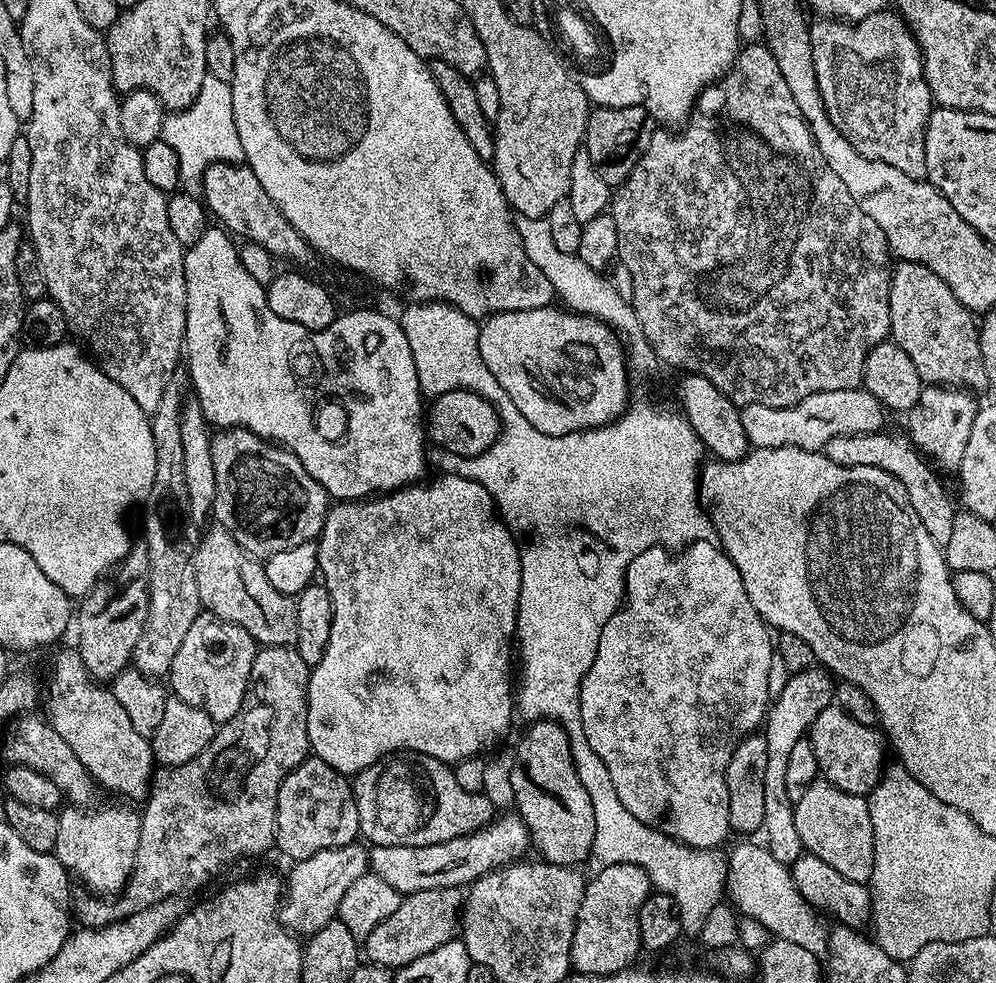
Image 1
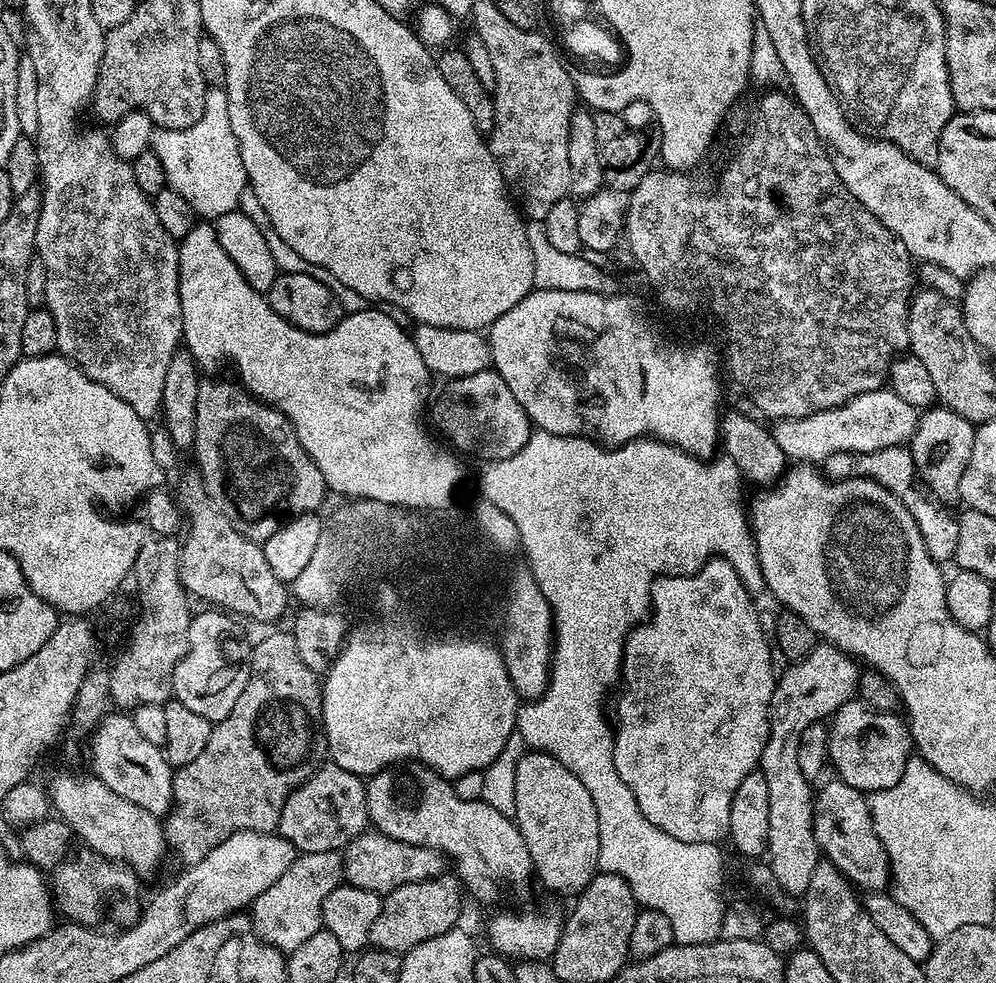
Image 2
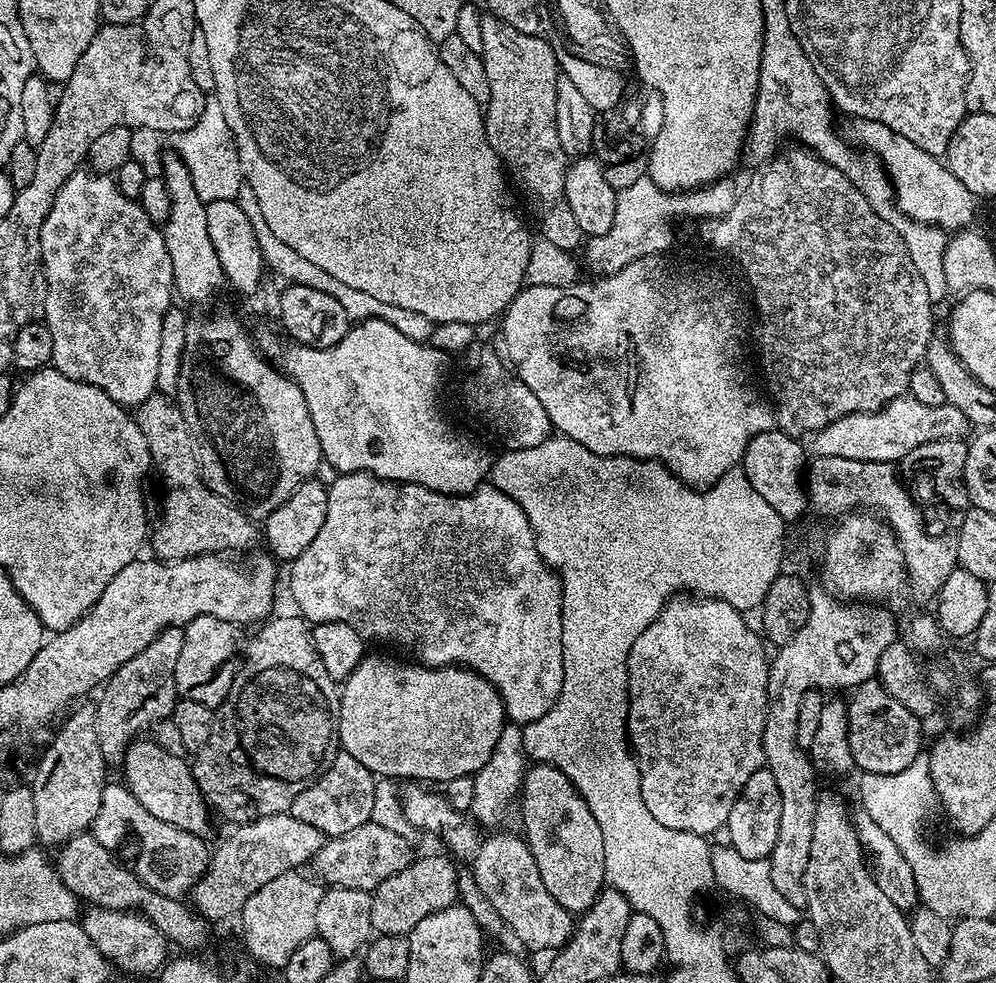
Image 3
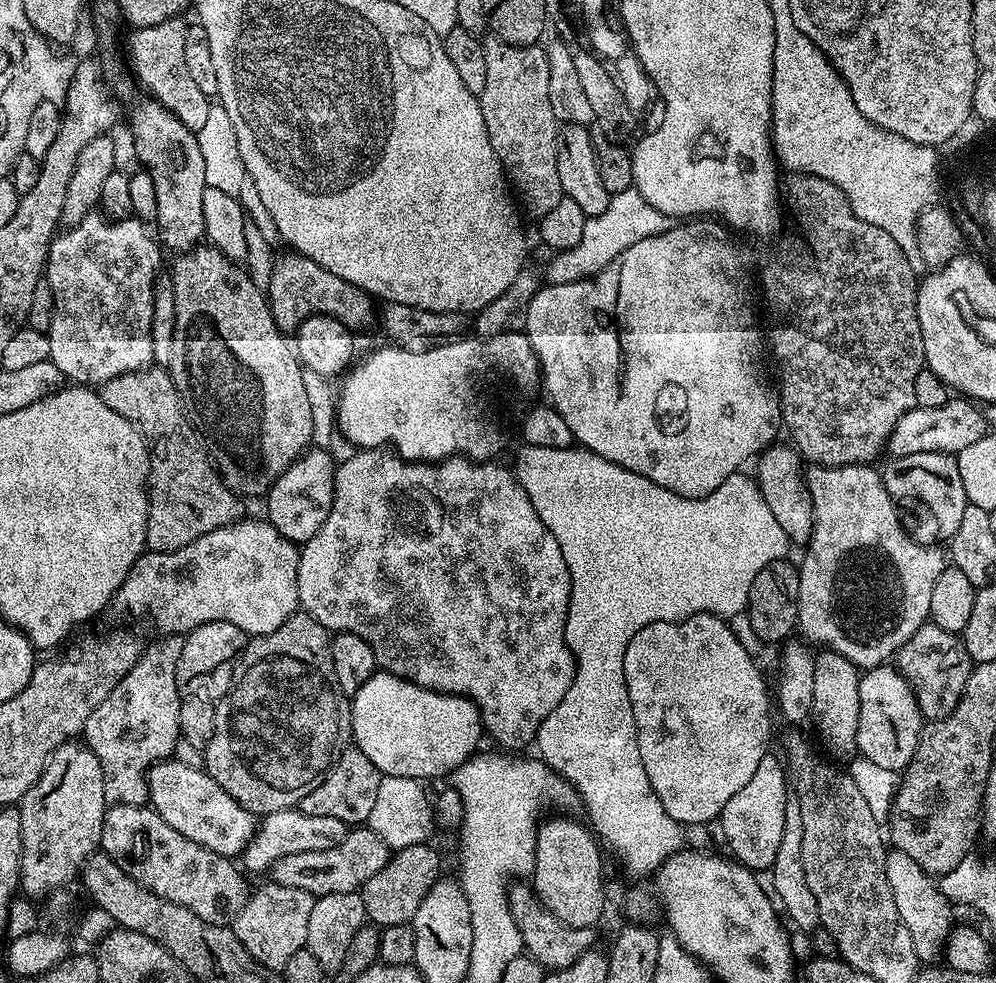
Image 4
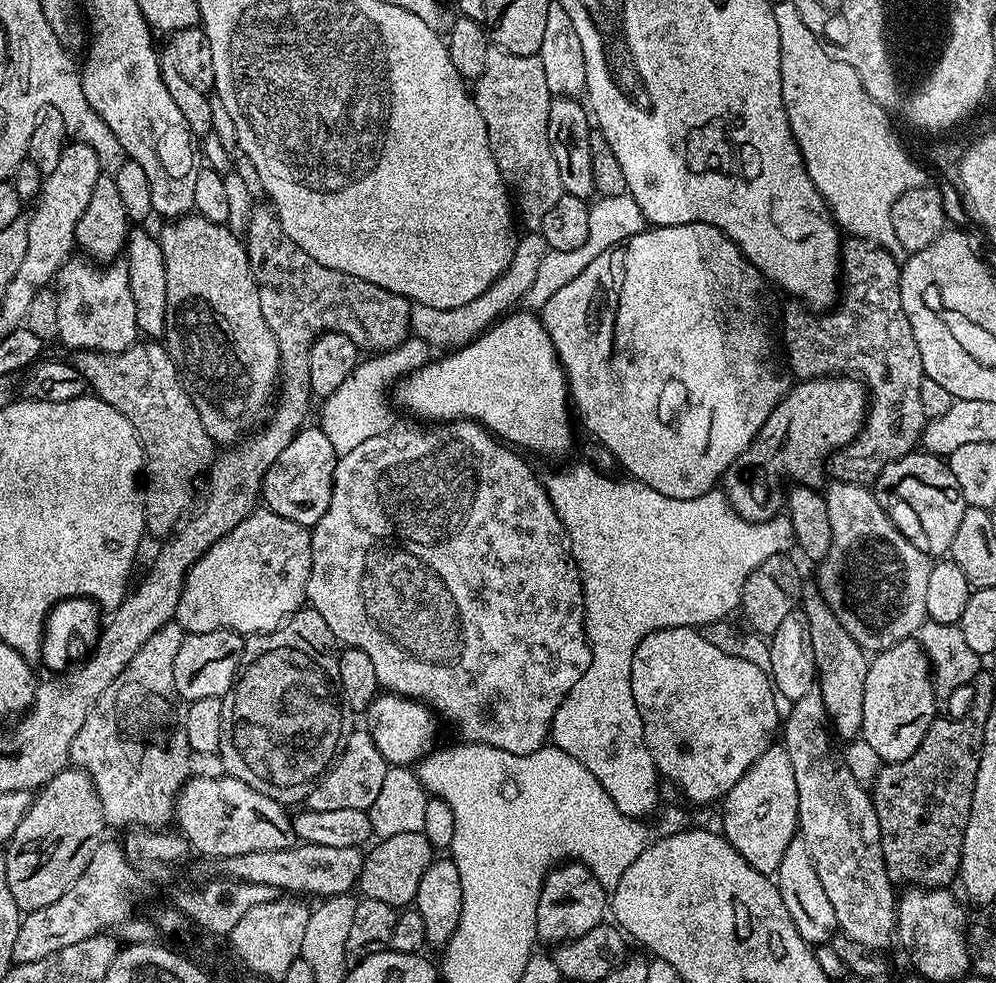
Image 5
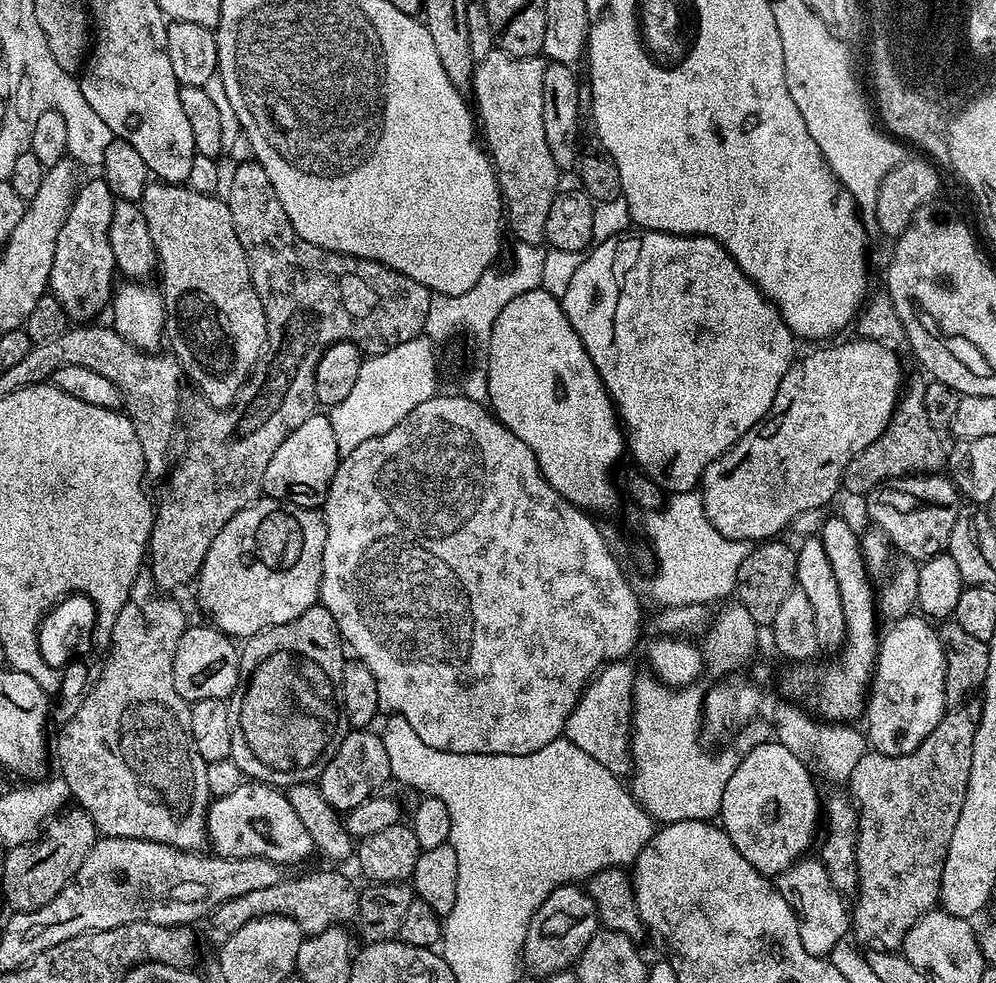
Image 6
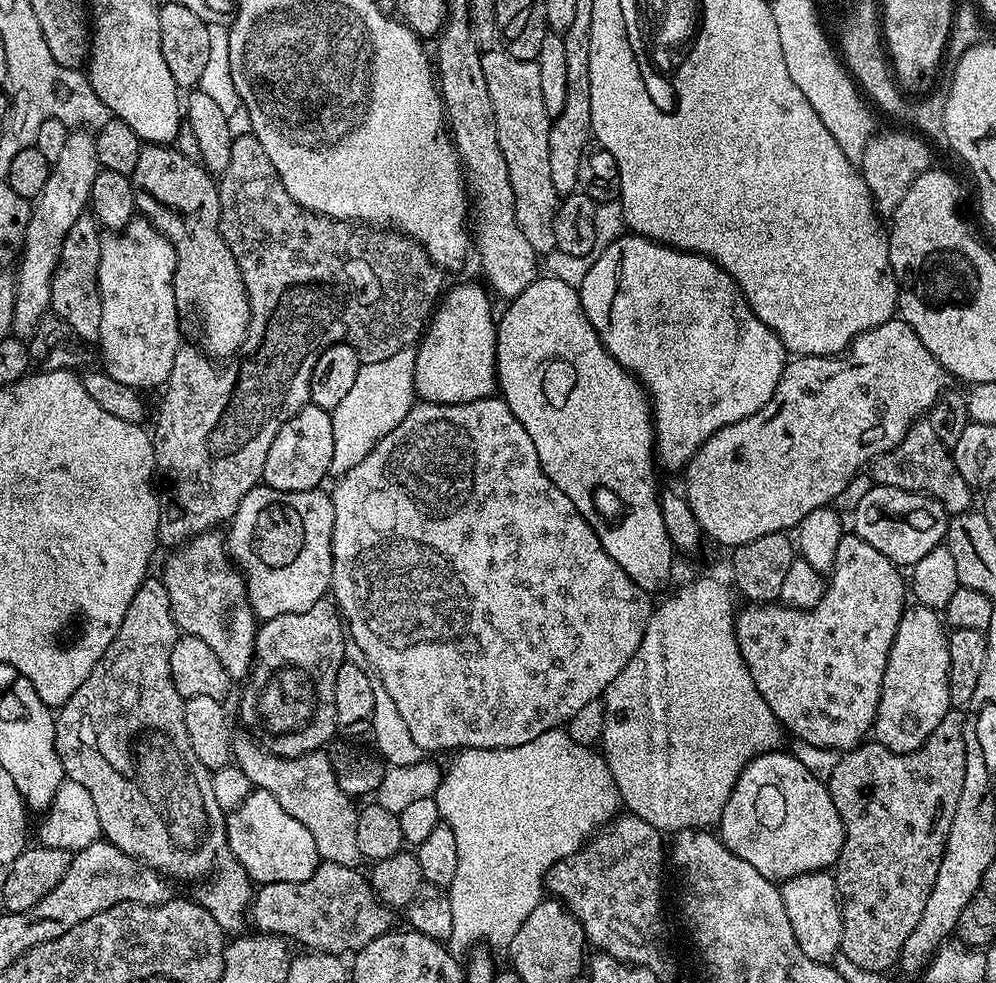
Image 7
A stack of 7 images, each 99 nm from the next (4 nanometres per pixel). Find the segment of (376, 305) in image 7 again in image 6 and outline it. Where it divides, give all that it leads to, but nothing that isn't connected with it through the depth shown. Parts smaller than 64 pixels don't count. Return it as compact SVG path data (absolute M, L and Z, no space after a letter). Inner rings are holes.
M255 162L237 163L232 169L234 170L232 181L228 184L226 203L232 215L234 230L238 234L238 242L242 242L242 250L248 259L248 265L252 271L252 281L256 287L258 298L262 302L262 310L266 314L268 343L262 356L262 367L241 388L235 404L222 409L211 406L196 408L188 420L188 445L184 448L184 457L177 464L175 461L171 465L166 477L168 497L161 504L158 504L158 515L152 522L152 533L148 539L146 553L150 564L152 560L152 565L150 565L152 580L156 583L157 588L165 594L175 593L175 588L180 588L183 584L189 583L188 585L191 585L200 575L200 567L210 550L210 542L214 542L214 538L218 538L218 530L222 530L222 526L226 526L226 522L230 522L230 518L234 518L234 514L238 514L243 508L249 508L255 500L261 499L264 490L262 478L266 474L266 466L270 466L270 458L274 458L274 450L278 450L278 446L282 446L284 439L298 426L302 426L302 422L306 422L306 418L310 418L317 411L318 405L314 394L314 370L318 366L318 358L322 358L324 351L332 344L349 340L354 346L360 348L365 357L370 357L386 354L386 350L394 350L394 346L399 346L401 342L410 342L410 338L421 335L425 331L427 310L433 295L426 286L422 286L422 282L414 282L410 278L398 274L393 268L387 268L385 264L379 264L373 260L360 260L356 256L344 256L341 252L328 252L324 248L319 248L302 238L298 238L294 226L290 226L290 218L286 218L286 210L282 210L282 202L278 202L278 194L274 194L274 186L270 186L270 178L266 178L266 170L262 170L262 166Z

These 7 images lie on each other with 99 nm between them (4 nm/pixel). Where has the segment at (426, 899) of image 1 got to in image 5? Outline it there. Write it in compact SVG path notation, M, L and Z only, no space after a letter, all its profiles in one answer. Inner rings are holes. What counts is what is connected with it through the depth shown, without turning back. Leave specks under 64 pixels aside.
M423 832L394 834L393 837L377 839L367 849L364 857L358 885L359 895L370 900L386 902L391 908L397 910L403 909L415 901L418 894L418 882L422 882L422 874L426 874L433 859L432 843L425 838Z

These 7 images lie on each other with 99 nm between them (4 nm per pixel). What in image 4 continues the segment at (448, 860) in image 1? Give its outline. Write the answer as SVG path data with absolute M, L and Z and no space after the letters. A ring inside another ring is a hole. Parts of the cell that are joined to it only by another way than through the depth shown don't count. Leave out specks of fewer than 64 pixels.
M356 826L349 831L348 837L338 846L330 846L330 850L306 850L306 854L286 854L270 869L270 880L273 884L282 886L294 886L294 890L306 890L314 897L326 894L346 894L347 892L359 892L382 866L386 866L390 855L390 849L367 826Z

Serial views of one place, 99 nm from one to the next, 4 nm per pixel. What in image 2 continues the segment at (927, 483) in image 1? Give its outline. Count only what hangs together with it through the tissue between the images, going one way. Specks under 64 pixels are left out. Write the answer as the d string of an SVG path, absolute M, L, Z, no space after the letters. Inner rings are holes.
M890 446L882 450L874 450L873 452L835 452L830 454L830 458L826 458L822 465L822 471L825 476L833 480L843 480L851 475L865 476L868 480L877 480L882 486L886 486L897 496L901 502L906 506L906 510L910 514L914 514L914 522L918 522L920 533L924 536L926 542L926 550L928 555L934 557L937 562L951 561L956 554L956 547L958 546L958 519L955 515L951 516L944 508L939 508L922 489L916 485L916 470L918 474L918 464L912 461L912 456L908 453L909 449L904 446Z

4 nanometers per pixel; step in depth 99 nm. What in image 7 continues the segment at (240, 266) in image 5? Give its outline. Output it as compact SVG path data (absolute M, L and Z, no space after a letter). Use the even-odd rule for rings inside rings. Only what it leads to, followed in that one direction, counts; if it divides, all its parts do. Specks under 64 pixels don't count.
M144 144L138 154L138 166L134 166L130 179L133 188L143 197L138 204L143 219L152 221L158 231L174 246L174 302L178 306L181 333L189 341L195 342L200 351L209 358L235 357L244 347L252 315L248 291L242 282L238 262L220 233L220 189L213 173L184 157L175 147Z

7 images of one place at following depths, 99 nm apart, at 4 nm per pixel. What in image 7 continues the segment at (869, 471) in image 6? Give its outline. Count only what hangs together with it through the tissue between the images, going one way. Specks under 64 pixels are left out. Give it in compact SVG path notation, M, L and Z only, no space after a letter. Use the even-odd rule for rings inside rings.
M926 422L913 424L898 446L872 461L870 471L876 484L894 486L907 492L920 492L938 501L948 514L967 512L973 507L974 489L966 482L966 478L962 478L962 474L958 474L958 466L954 466L950 449L938 442L934 430L930 430Z

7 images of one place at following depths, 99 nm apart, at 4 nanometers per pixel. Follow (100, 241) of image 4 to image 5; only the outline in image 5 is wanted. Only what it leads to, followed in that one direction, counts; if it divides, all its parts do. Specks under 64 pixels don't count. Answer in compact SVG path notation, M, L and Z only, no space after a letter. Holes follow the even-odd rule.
M69 258L64 261L56 273L56 332L60 340L71 350L82 352L121 352L138 340L134 294L130 294L128 265L124 262L112 262L101 266L88 258Z

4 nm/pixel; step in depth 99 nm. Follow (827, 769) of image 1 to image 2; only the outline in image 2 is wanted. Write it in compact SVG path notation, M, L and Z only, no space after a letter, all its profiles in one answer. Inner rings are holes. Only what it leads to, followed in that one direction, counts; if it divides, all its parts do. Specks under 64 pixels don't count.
M859 698L847 700L832 713L827 725L828 758L831 767L836 767L835 775L846 782L846 786L871 794L894 786L894 782L902 778L906 762L913 759L914 745L905 717L896 715L895 711L874 710Z

